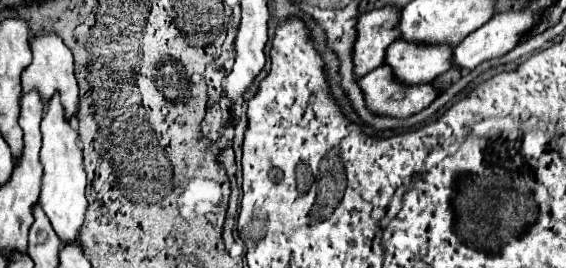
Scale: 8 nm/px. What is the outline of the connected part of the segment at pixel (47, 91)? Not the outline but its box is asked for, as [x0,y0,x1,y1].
[22,32,78,118]

